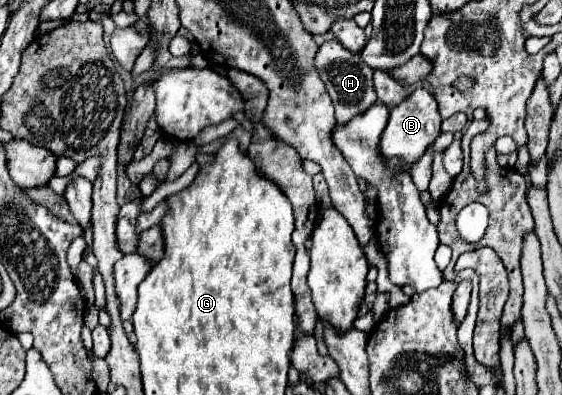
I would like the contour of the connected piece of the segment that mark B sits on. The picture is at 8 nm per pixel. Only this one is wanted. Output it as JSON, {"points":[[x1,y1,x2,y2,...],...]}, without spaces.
{"points":[[415,90,403,104,395,106,389,114,389,122,379,140,379,154,383,158,399,158,407,170,425,154,427,144,435,142,435,128,441,130,441,116,437,100,427,90]]}

